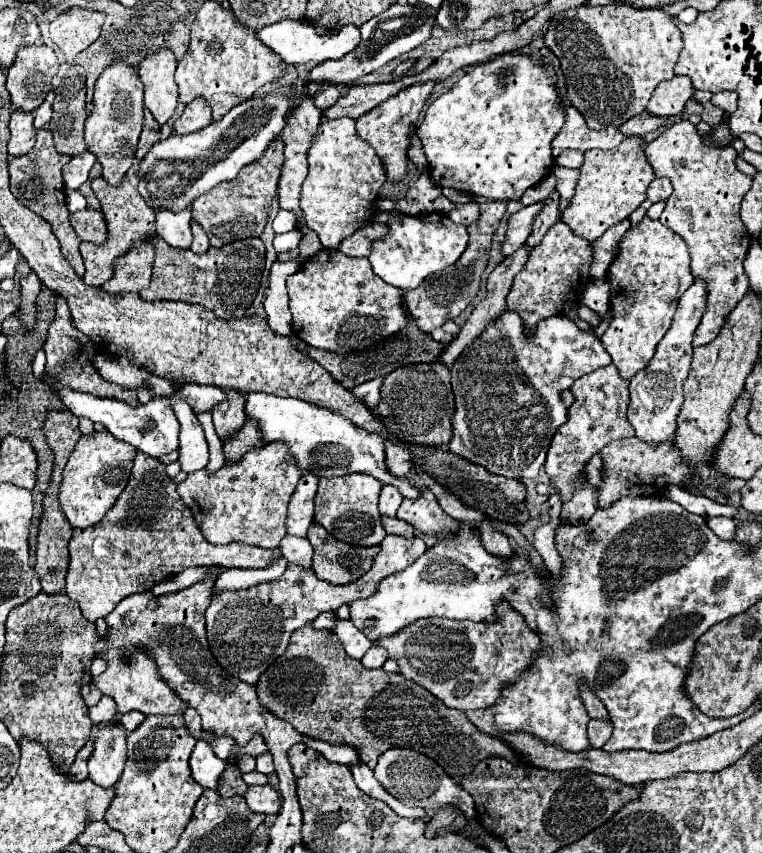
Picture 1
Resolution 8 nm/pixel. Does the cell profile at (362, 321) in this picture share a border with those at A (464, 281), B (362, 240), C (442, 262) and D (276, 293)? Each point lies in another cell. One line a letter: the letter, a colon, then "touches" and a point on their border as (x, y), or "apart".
A: touches (406, 306)
B: touches (351, 255)
C: touches (381, 277)
D: touches (288, 298)

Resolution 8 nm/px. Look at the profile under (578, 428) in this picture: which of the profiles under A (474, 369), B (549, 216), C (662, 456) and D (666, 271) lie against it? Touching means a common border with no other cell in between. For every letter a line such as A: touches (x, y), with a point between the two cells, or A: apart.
A: touches (553, 435)
B: apart
C: touches (614, 440)
D: touches (619, 373)

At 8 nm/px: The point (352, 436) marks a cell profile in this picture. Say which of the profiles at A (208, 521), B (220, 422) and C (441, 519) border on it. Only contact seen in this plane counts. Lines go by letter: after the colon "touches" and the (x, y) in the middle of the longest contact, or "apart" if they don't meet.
A: touches (288, 451)
B: touches (244, 407)
C: touches (413, 497)

